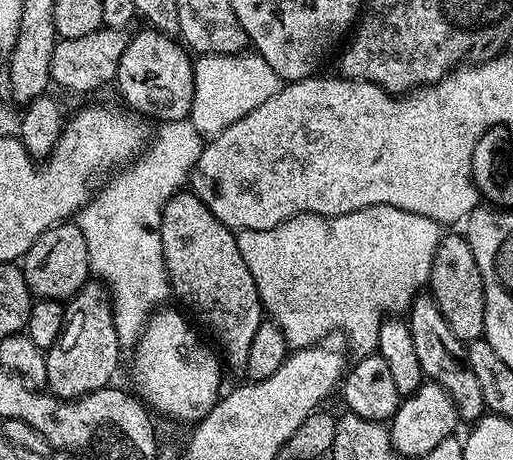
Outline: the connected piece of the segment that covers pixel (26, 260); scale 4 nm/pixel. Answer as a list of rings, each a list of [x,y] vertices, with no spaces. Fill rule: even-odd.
[[[61,222],[47,228],[22,258],[26,286],[36,300],[71,300],[90,280],[90,240],[76,222]]]

